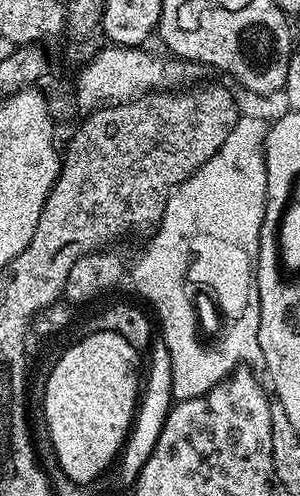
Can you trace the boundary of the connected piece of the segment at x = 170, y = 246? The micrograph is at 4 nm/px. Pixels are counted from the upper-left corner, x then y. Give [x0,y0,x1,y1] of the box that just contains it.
[134,116,266,402]

